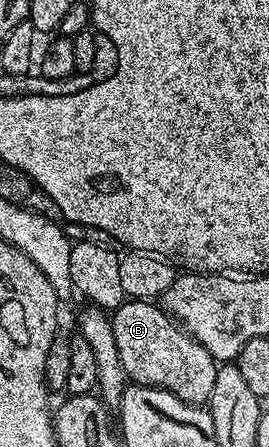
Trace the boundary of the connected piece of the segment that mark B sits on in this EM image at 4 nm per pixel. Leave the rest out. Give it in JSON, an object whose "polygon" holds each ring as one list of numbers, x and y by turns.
{"polygon":[[129,299,112,312,111,318,115,349,119,349,126,380,175,393,179,401,208,404,218,360,213,359,199,341,192,339,164,307,147,299]]}

